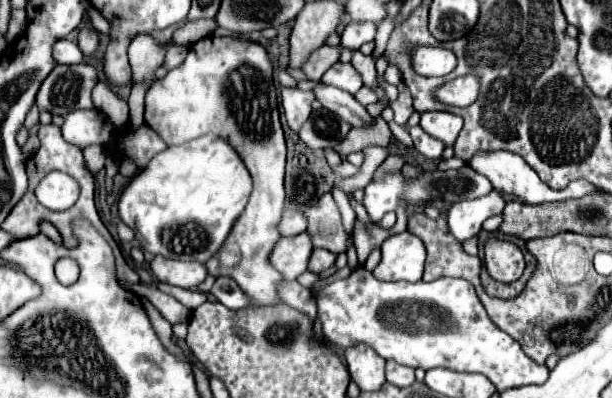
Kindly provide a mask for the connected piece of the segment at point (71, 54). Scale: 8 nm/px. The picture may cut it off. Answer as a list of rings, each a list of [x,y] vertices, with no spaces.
[[[67,38],[55,42],[53,58],[57,64],[81,64],[83,62],[83,54],[81,54],[79,46]]]

